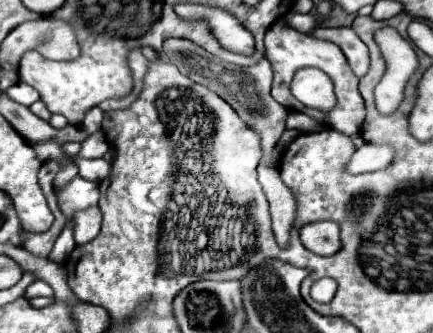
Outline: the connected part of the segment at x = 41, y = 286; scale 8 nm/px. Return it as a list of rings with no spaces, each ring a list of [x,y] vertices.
[[[36,281],[26,289],[26,299],[32,299],[32,297],[54,297],[54,291],[48,283]]]

